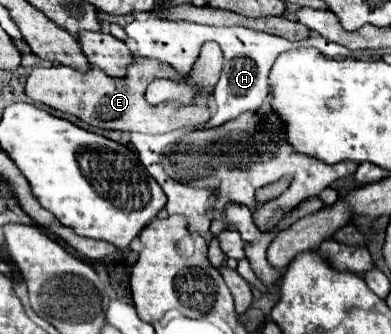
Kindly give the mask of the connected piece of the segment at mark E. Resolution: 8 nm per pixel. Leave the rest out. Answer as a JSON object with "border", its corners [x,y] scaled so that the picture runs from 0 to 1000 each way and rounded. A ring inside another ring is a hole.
{"border":[[[527,126],[481,234],[481,251],[512,257],[512,287],[491,311],[450,311],[445,299],[419,311],[379,311],[368,287],[379,251],[399,234],[450,234],[450,210],[404,180],[379,180],[358,168],[343,174],[322,234],[281,234],[266,216],[256,216],[256,204],[230,204],[220,222],[174,198],[87,204],[66,240],[66,287],[87,311],[113,311],[138,329],[174,335],[205,353],[210,365],[230,371],[235,383],[419,401],[450,383],[512,377],[537,353],[537,287],[547,275],[552,240],[563,234],[563,210],[568,210],[568,150],[552,126]]]}

